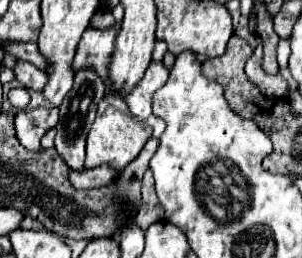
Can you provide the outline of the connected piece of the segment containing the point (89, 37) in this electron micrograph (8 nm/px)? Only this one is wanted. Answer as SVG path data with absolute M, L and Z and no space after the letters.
M115 24L109 30L85 30L81 36L73 70L79 70L83 66L91 66L107 84L107 62L113 52L113 40L119 32L119 24Z

